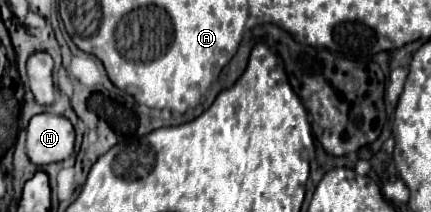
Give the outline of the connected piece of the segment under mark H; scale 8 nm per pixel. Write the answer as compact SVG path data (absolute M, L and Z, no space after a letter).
M41 113L27 125L27 155L35 165L65 161L75 147L75 129L69 119Z

